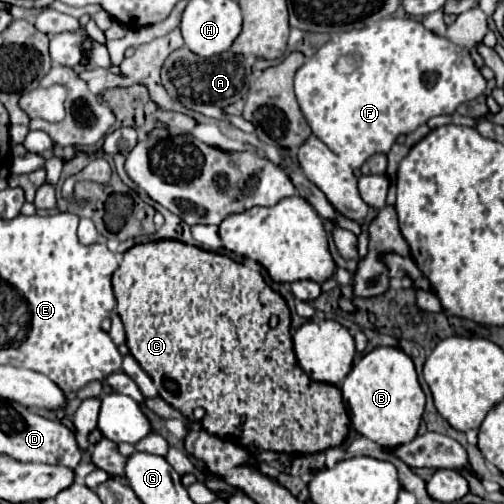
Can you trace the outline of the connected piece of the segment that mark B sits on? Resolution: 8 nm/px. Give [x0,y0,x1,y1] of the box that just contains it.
[343,347,425,447]

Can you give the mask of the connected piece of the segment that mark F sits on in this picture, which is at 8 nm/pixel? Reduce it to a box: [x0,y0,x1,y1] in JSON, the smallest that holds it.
[295,19,487,169]

